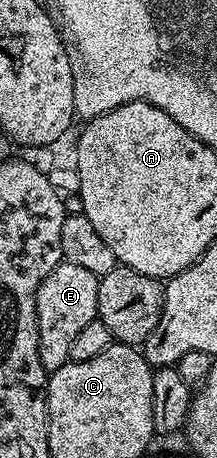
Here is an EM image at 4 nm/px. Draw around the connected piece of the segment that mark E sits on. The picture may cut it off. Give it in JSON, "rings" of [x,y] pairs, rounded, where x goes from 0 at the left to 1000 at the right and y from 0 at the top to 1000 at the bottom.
{"rings":[[[300,568],[272,572],[263,585],[221,594],[221,603],[184,620],[166,638],[166,707],[175,710],[175,758],[184,760],[184,786],[217,812],[272,808],[300,790],[323,788],[332,769],[332,742],[387,718],[387,707],[424,707],[424,699],[452,690],[452,609],[456,600],[364,585],[350,576]]]}

